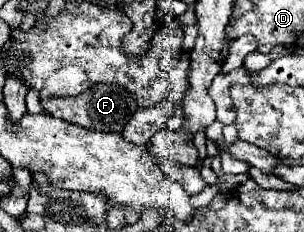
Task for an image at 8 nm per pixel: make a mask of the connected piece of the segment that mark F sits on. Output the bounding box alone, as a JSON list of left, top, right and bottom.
[41,83,137,133]

